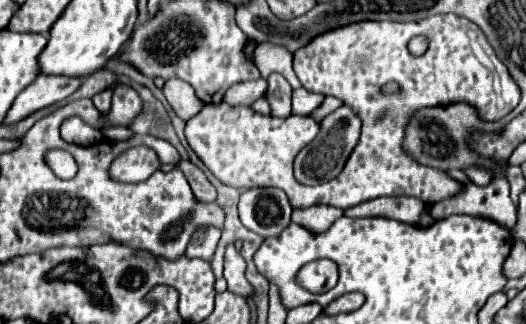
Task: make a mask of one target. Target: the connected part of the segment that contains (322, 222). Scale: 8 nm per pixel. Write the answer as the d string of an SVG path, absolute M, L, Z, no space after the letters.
M325 204L293 210L293 222L311 230L311 232L325 232L339 216L343 216L343 210L325 206Z

